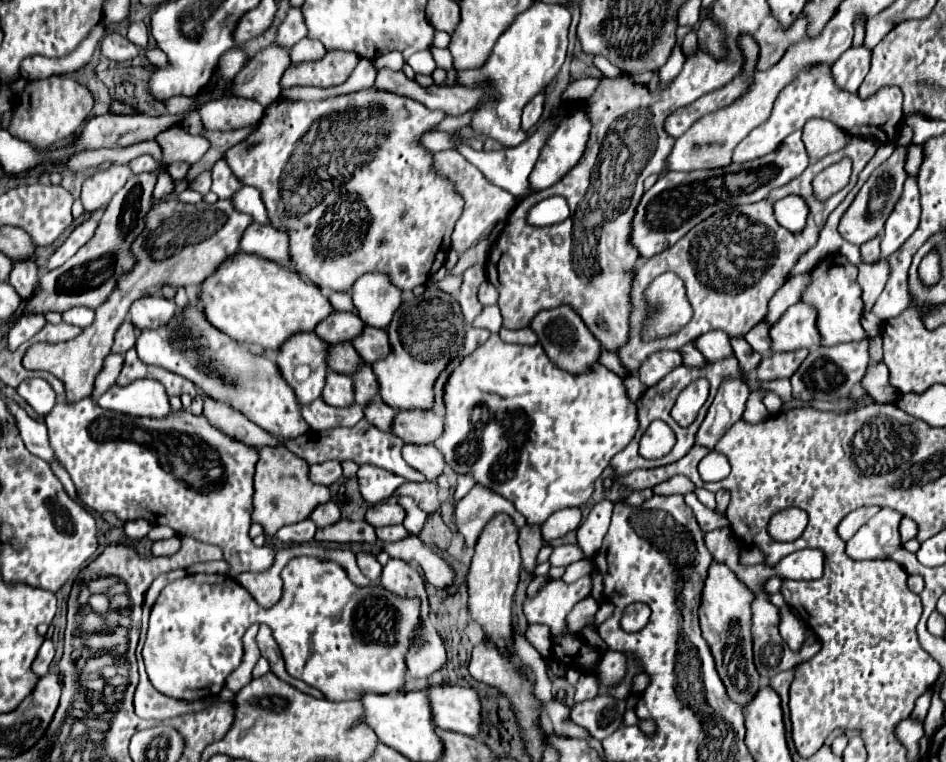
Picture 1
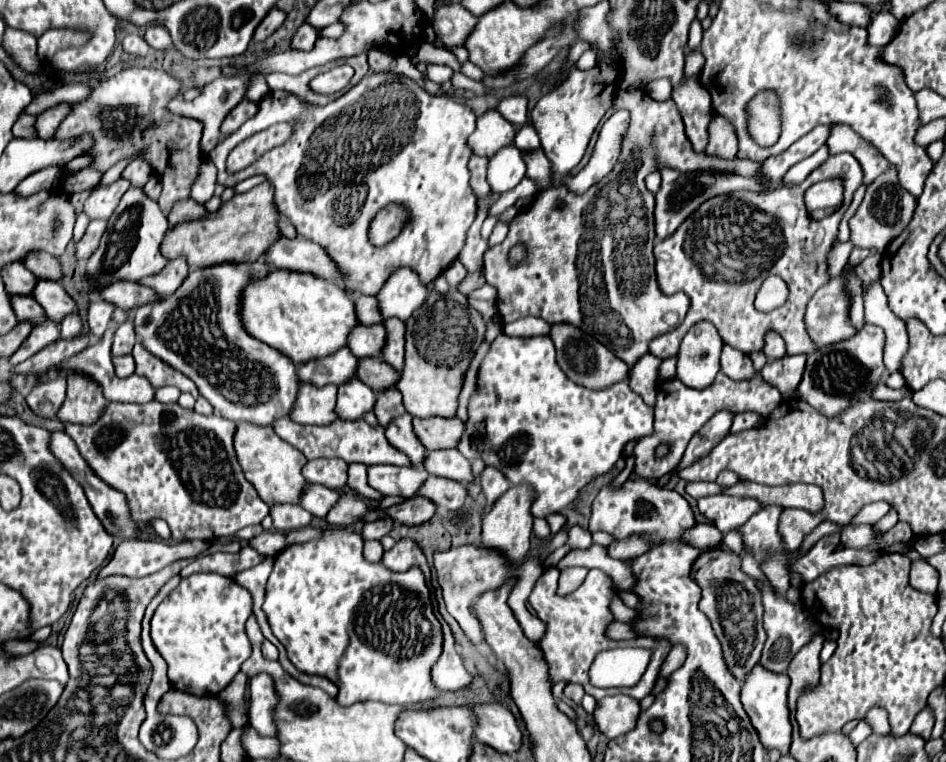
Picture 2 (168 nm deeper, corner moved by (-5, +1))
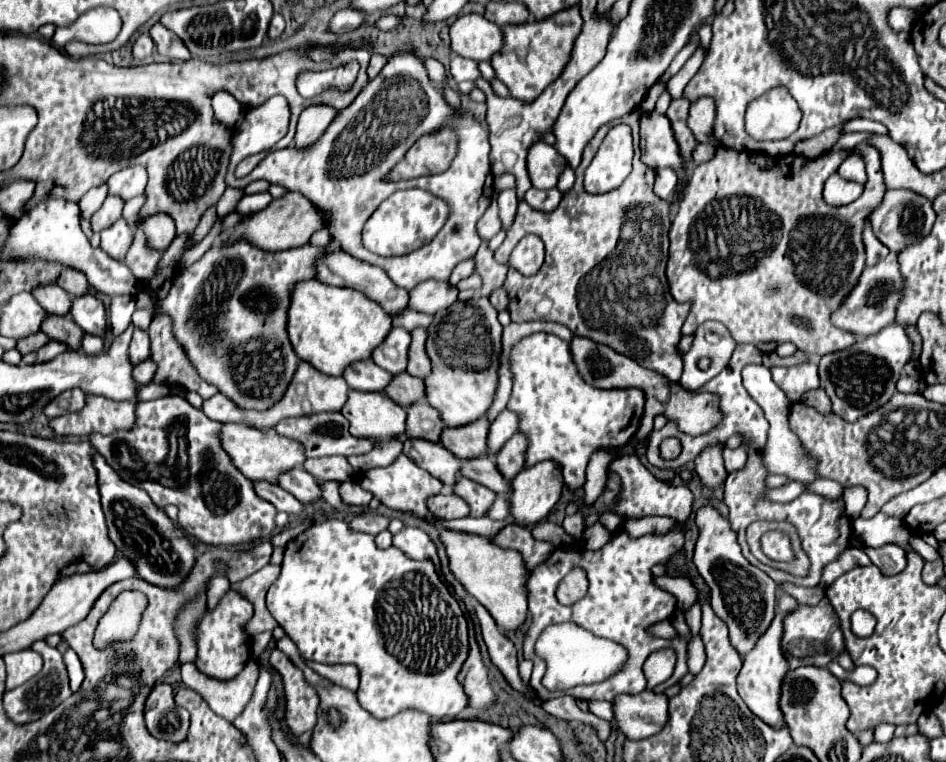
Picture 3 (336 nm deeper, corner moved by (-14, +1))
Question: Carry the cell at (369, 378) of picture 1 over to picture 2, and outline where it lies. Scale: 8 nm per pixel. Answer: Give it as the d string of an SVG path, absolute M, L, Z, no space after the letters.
M395 388L395 390L387 390L387 394L379 394L377 398L377 404L375 404L375 416L379 420L379 424L385 428L389 426L395 418L403 416L407 410L403 406L403 400L401 400L401 392Z

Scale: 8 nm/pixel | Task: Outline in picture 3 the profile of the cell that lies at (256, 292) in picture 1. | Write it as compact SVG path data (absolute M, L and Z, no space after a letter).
M308 280L308 282L298 282L292 288L292 304L288 306L288 340L292 342L292 348L296 356L316 370L328 374L328 376L342 376L344 368L356 360L366 360L370 358L372 350L384 340L384 336L390 332L392 320L390 314L386 314L376 302L360 294L358 290L352 288L338 288L338 286L328 286L318 280Z

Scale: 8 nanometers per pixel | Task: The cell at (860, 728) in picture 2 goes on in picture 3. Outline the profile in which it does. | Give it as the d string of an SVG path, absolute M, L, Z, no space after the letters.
M880 724L880 726L874 726L872 732L874 732L874 742L888 742L894 734L894 724Z

